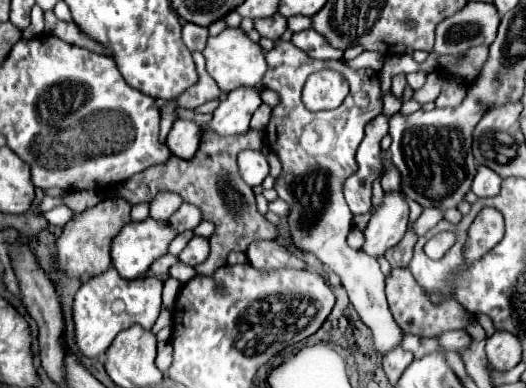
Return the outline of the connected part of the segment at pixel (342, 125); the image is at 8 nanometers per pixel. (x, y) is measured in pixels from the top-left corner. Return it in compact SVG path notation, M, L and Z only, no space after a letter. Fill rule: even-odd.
M281 38L275 40L273 50L265 52L265 58L267 58L267 72L265 72L261 84L263 84L263 88L277 90L279 96L281 96L281 102L273 108L271 120L267 124L267 144L279 156L281 164L283 164L281 176L275 182L275 190L279 192L279 198L283 198L291 206L291 212L287 216L287 222L289 222L289 230L291 230L291 236L293 236L293 244L297 248L301 248L303 252L309 252L309 254L317 256L327 268L331 268L331 270L335 270L339 274L341 284L345 286L351 304L359 312L361 320L373 332L375 350L379 354L387 354L389 350L401 346L401 334L403 334L403 330L397 326L397 322L395 322L395 318L393 318L393 314L391 314L391 310L387 306L387 300L385 300L385 278L383 278L383 272L379 270L377 260L375 258L369 258L369 254L365 254L363 250L349 248L347 242L345 242L345 238L347 238L347 234L351 230L351 210L349 210L349 206L347 206L347 202L343 198L343 182L349 178L349 174L353 174L353 170L357 170L355 152L357 152L357 146L363 140L365 124L383 112L381 80L377 78L377 72L375 70L371 70L371 68L353 70L343 60L317 62L317 60L309 58L303 50L297 50L297 46L293 46L293 42L285 42ZM323 68L331 68L331 70L341 72L347 78L347 82L351 86L351 92L349 92L347 100L339 108L335 108L335 110L323 110L323 112L311 112L301 102L301 88L303 88L303 84L305 84L305 80L307 80L309 74L319 72ZM363 90L365 90L365 94L369 98L369 104L365 108L357 106L355 104L355 98L353 98L357 92L363 92Z

